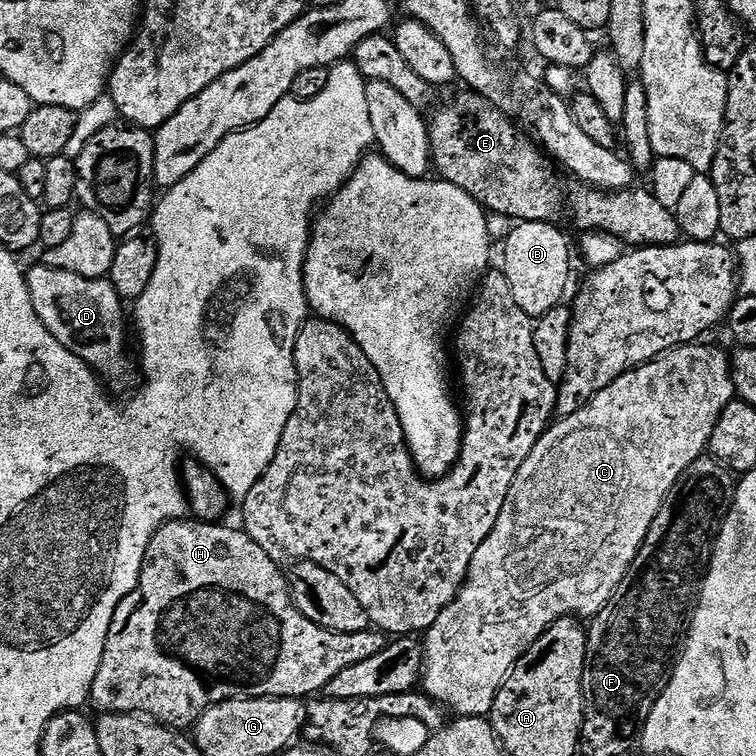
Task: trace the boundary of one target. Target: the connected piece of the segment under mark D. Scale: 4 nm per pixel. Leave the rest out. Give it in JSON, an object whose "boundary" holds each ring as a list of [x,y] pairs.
{"boundary":[[[43,262],[26,272],[28,289],[34,310],[38,318],[42,318],[42,326],[66,346],[78,358],[92,365],[105,381],[124,380],[134,368],[134,360],[128,357],[124,343],[128,340],[130,324],[124,321],[125,301],[114,290],[112,281],[105,278],[82,278],[78,274],[70,274],[66,270],[58,270],[46,266]]]}

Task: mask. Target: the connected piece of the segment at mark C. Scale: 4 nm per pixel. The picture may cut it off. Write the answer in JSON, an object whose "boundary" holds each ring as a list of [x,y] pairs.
{"boundary":[[[708,342],[682,344],[679,348],[672,348],[669,352],[662,353],[660,356],[656,357],[655,360],[651,360],[649,364],[642,364],[639,368],[632,368],[629,372],[622,373],[618,379],[614,382],[610,382],[610,386],[606,386],[606,390],[594,394],[594,398],[590,398],[590,402],[586,406],[582,406],[582,410],[578,410],[569,416],[561,416],[555,422],[548,425],[547,430],[542,434],[542,438],[538,438],[534,450],[530,450],[530,458],[526,458],[526,462],[522,462],[522,470],[518,470],[518,474],[514,478],[514,486],[510,486],[510,494],[506,494],[506,502],[502,506],[502,514],[498,514],[498,522],[494,522],[494,530],[490,530],[486,542],[482,542],[482,546],[478,546],[478,550],[474,550],[474,558],[470,562],[468,577],[464,579],[464,584],[460,587],[459,594],[446,610],[442,610],[442,614],[438,616],[438,622],[434,622],[434,626],[430,626],[426,629],[426,635],[422,640],[424,645],[424,675],[422,677],[422,688],[429,698],[435,700],[437,704],[443,706],[445,709],[451,710],[451,708],[453,708],[453,710],[456,711],[456,714],[459,714],[460,716],[487,717],[489,713],[491,713],[494,702],[498,698],[498,690],[502,690],[506,678],[512,673],[516,663],[528,653],[530,646],[534,642],[538,642],[538,638],[542,638],[542,634],[550,625],[554,622],[558,622],[564,616],[577,616],[580,618],[597,616],[597,614],[599,614],[599,612],[606,606],[606,602],[610,602],[610,598],[618,590],[620,583],[628,577],[628,569],[632,567],[634,558],[640,553],[640,547],[644,545],[644,539],[650,530],[650,526],[654,522],[654,518],[658,518],[658,514],[664,509],[664,506],[668,503],[674,489],[681,483],[681,481],[683,481],[688,469],[692,467],[692,464],[705,455],[710,438],[714,434],[714,426],[718,426],[718,418],[722,418],[722,410],[726,410],[726,406],[730,401],[737,399],[736,384],[732,380],[732,361],[729,353],[724,353],[720,348],[711,348],[710,345],[704,343]]]}

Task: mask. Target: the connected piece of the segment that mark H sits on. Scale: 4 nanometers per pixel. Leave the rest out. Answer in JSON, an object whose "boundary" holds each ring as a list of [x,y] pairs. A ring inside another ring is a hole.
{"boundary":[[[185,518],[183,520],[171,520],[168,524],[163,524],[154,534],[154,538],[150,538],[150,546],[144,555],[144,565],[140,571],[140,581],[135,590],[133,590],[124,601],[118,606],[118,610],[114,614],[114,618],[110,622],[110,634],[106,634],[106,650],[102,650],[102,662],[98,666],[98,674],[92,683],[91,703],[100,707],[101,713],[106,712],[139,712],[143,715],[152,717],[153,721],[167,724],[169,728],[177,730],[188,730],[195,725],[201,714],[208,708],[212,708],[215,704],[221,704],[223,700],[234,700],[237,698],[259,698],[262,696],[290,696],[293,698],[312,698],[317,694],[323,693],[324,688],[330,682],[330,678],[336,677],[342,670],[346,670],[346,666],[354,666],[358,662],[363,662],[366,658],[374,658],[374,654],[378,654],[378,650],[382,650],[386,643],[385,633],[379,630],[369,630],[366,632],[331,632],[322,626],[318,626],[314,622],[310,622],[310,618],[306,618],[306,614],[302,614],[302,610],[298,610],[298,606],[292,601],[292,591],[288,589],[288,577],[285,569],[279,568],[275,564],[273,553],[262,550],[262,546],[258,546],[258,542],[254,542],[254,538],[250,538],[248,533],[239,527],[227,528],[224,522],[209,522],[199,518]]]}

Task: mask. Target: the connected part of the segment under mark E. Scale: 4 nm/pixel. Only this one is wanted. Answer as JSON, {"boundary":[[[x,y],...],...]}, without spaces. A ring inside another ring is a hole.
{"boundary":[[[463,90],[449,104],[435,109],[436,117],[431,117],[428,126],[428,137],[432,147],[432,163],[439,179],[449,180],[458,190],[466,190],[491,215],[502,216],[509,221],[524,223],[526,221],[542,221],[551,223],[558,212],[558,204],[562,200],[562,188],[554,179],[551,159],[541,147],[515,125],[511,117],[494,107],[483,96],[474,91]]]}

